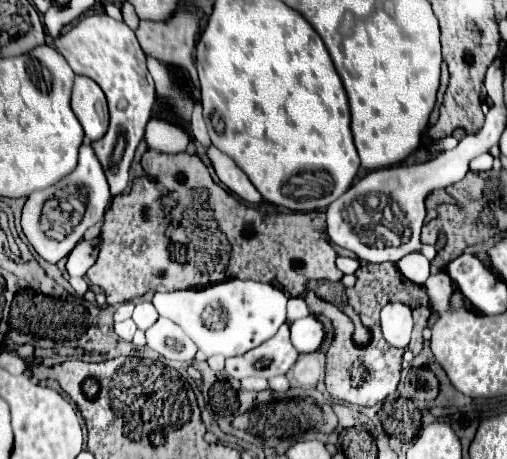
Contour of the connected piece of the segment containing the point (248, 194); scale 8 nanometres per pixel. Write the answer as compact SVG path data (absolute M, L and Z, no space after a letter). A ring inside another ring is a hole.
M208 146L206 154L208 154L208 158L210 158L212 166L214 166L216 176L220 178L220 182L230 192L234 192L236 196L240 196L242 200L246 200L250 204L260 204L262 202L260 192L252 186L252 182L248 180L248 176L236 166L236 162L230 156L226 156L224 152L220 152L214 146Z

